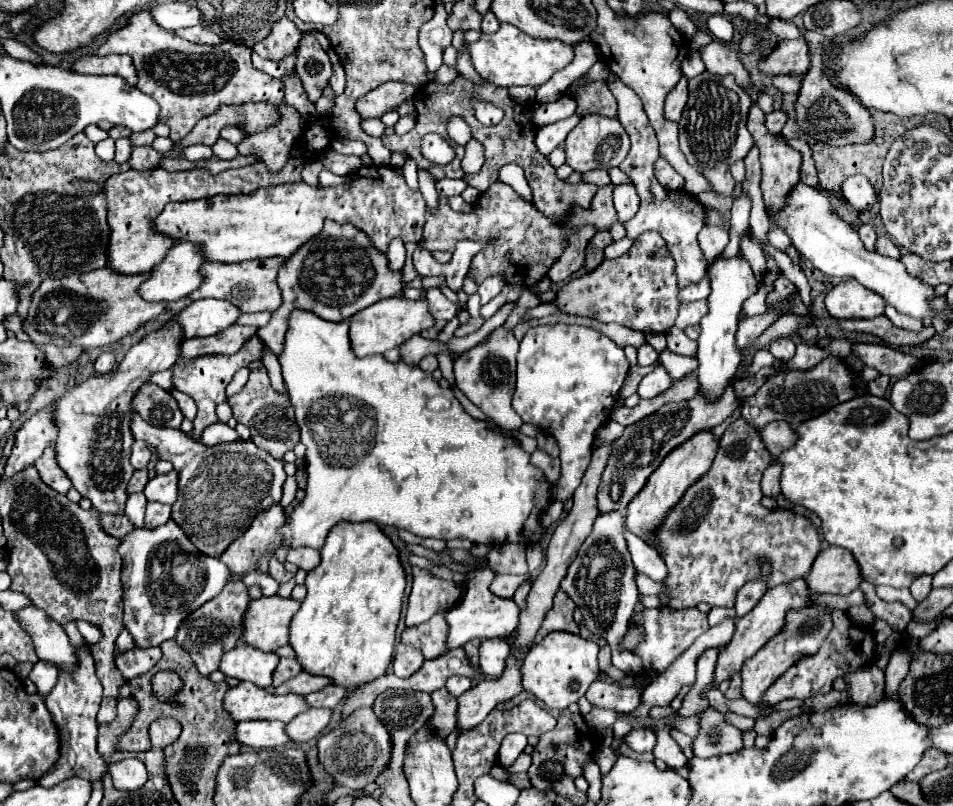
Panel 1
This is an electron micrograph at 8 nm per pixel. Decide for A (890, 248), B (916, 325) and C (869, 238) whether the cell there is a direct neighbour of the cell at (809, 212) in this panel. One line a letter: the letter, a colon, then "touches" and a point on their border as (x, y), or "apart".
A: touches (886, 256)
B: touches (904, 314)
C: touches (863, 244)

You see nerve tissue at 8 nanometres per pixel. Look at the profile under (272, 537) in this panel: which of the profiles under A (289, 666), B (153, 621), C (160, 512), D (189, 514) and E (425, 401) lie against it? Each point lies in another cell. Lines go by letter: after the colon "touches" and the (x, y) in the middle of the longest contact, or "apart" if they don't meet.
A: apart
B: touches (227, 567)
C: apart
D: touches (246, 529)
E: touches (279, 532)

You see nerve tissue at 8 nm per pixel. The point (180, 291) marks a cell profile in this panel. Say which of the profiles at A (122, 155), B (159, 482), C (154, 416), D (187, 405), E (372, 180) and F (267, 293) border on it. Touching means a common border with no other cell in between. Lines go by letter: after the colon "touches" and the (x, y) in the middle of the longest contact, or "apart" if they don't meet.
A: apart
B: apart
C: apart
D: apart
E: touches (189, 242)
F: touches (203, 279)

